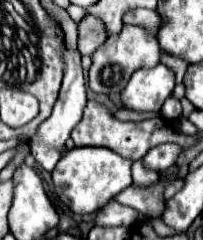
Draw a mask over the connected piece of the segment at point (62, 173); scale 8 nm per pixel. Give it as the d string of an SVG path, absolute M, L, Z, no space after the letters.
M73 148L69 150L53 168L53 186L57 198L75 214L91 214L103 208L109 200L113 200L121 190L133 184L131 180L131 160L113 154L109 148Z

